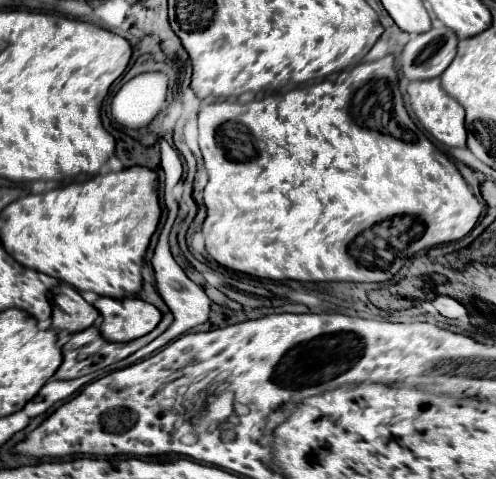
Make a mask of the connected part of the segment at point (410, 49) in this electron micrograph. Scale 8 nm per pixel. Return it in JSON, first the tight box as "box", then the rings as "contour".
{"box":[402,27,458,79],"contour":[[[436,27],[408,41],[402,53],[402,73],[406,79],[434,79],[456,57],[458,37],[448,27]]]}

